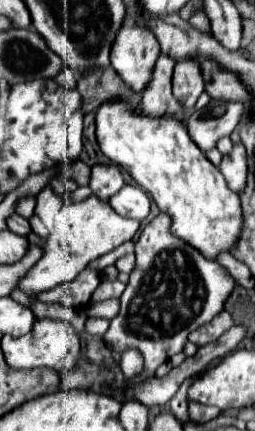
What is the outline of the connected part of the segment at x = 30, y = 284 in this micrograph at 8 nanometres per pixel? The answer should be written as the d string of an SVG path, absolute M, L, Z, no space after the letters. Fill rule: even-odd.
M90 196L82 202L66 204L60 210L54 232L44 242L42 258L18 280L16 288L26 294L40 294L40 292L46 292L46 290L62 284L62 282L76 278L76 274L80 270L84 270L90 260L132 240L138 226L140 226L138 220L122 218L120 214L116 214L116 210L110 206L110 202L104 202L96 196Z

